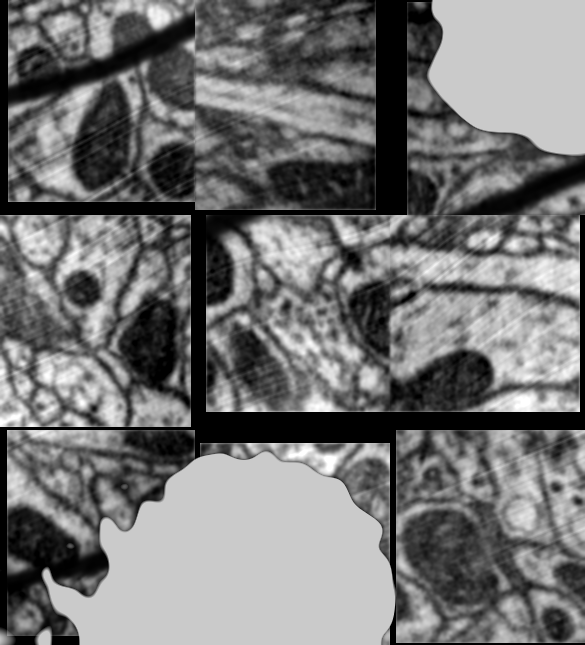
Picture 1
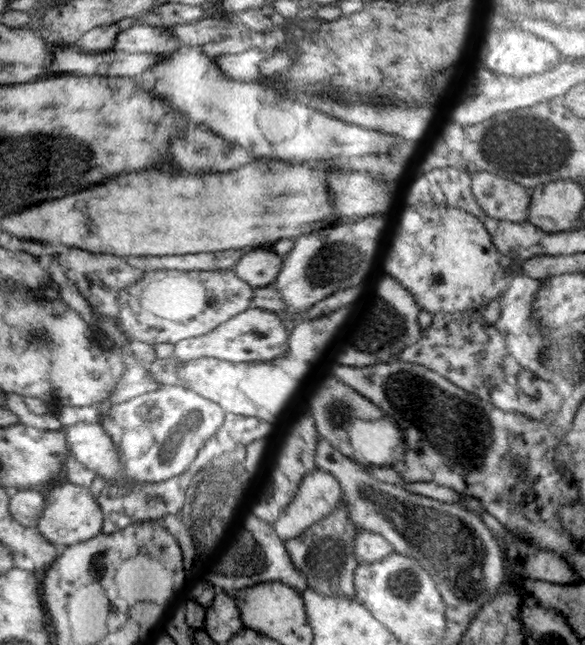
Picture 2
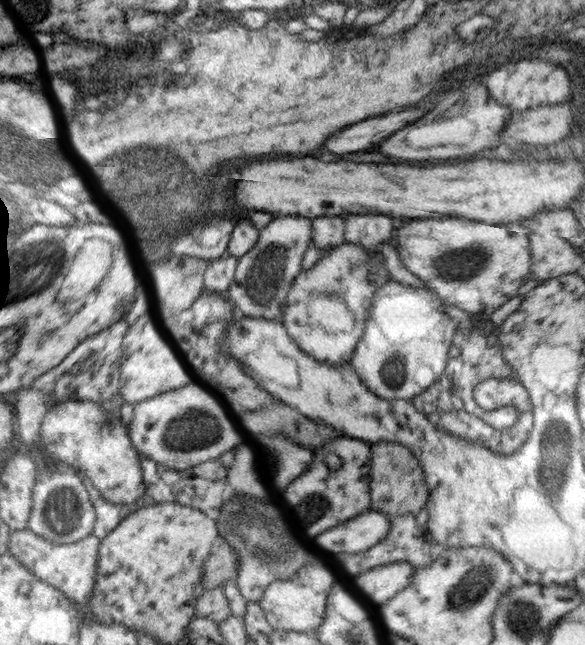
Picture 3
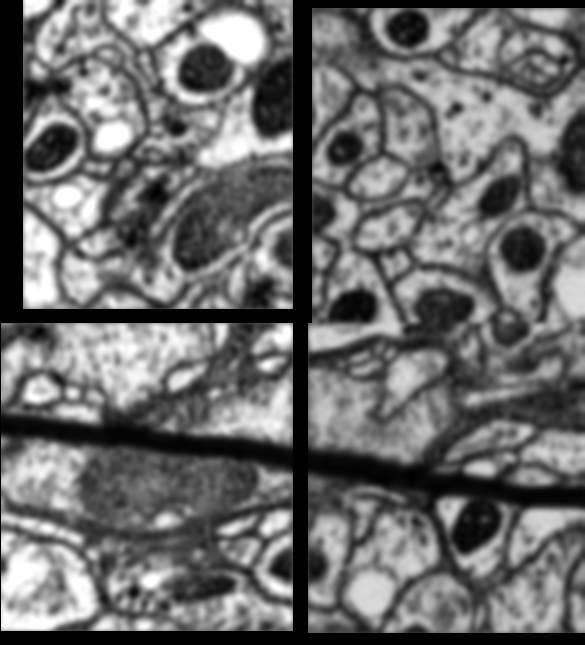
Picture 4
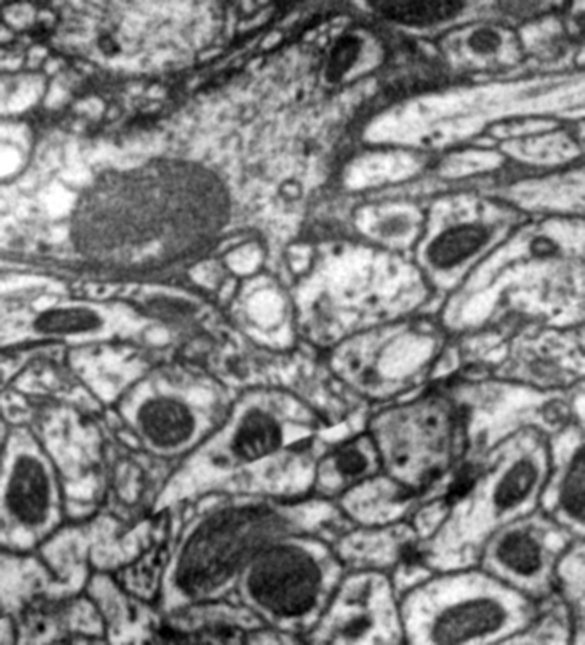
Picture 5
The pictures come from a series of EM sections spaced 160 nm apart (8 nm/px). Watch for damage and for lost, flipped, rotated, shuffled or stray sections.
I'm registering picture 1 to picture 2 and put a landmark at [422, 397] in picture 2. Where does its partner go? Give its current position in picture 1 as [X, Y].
[258, 363]

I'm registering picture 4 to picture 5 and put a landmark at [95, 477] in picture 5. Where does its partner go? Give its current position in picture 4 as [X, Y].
[129, 131]

